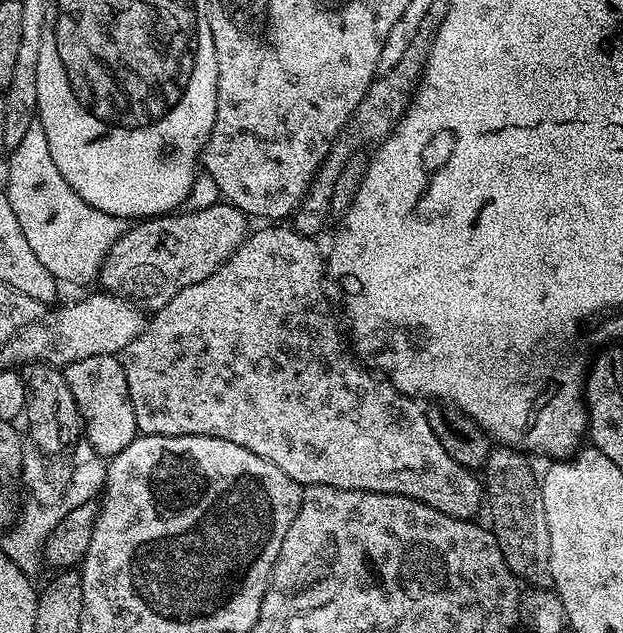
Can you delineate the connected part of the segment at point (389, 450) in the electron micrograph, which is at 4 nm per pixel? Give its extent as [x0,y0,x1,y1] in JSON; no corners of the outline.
[120,226,484,520]

